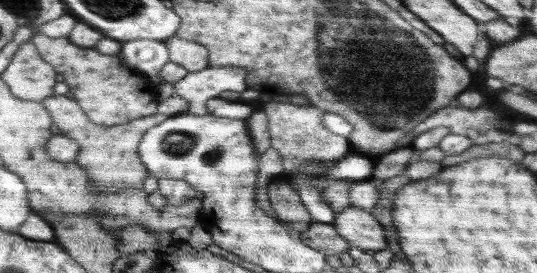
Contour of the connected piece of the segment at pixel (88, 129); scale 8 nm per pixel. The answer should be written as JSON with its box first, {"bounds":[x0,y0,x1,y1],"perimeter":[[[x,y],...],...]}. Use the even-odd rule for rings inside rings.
{"bounds":[41,95,168,193],"perimeter":[[[65,95],[50,96],[41,104],[48,109],[54,124],[61,130],[61,134],[80,142],[81,150],[75,162],[88,172],[88,179],[94,189],[102,193],[116,193],[125,189],[143,188],[148,170],[139,158],[139,143],[145,132],[161,124],[168,117],[165,113],[157,112],[123,124],[103,126],[91,122],[78,102]]]}

